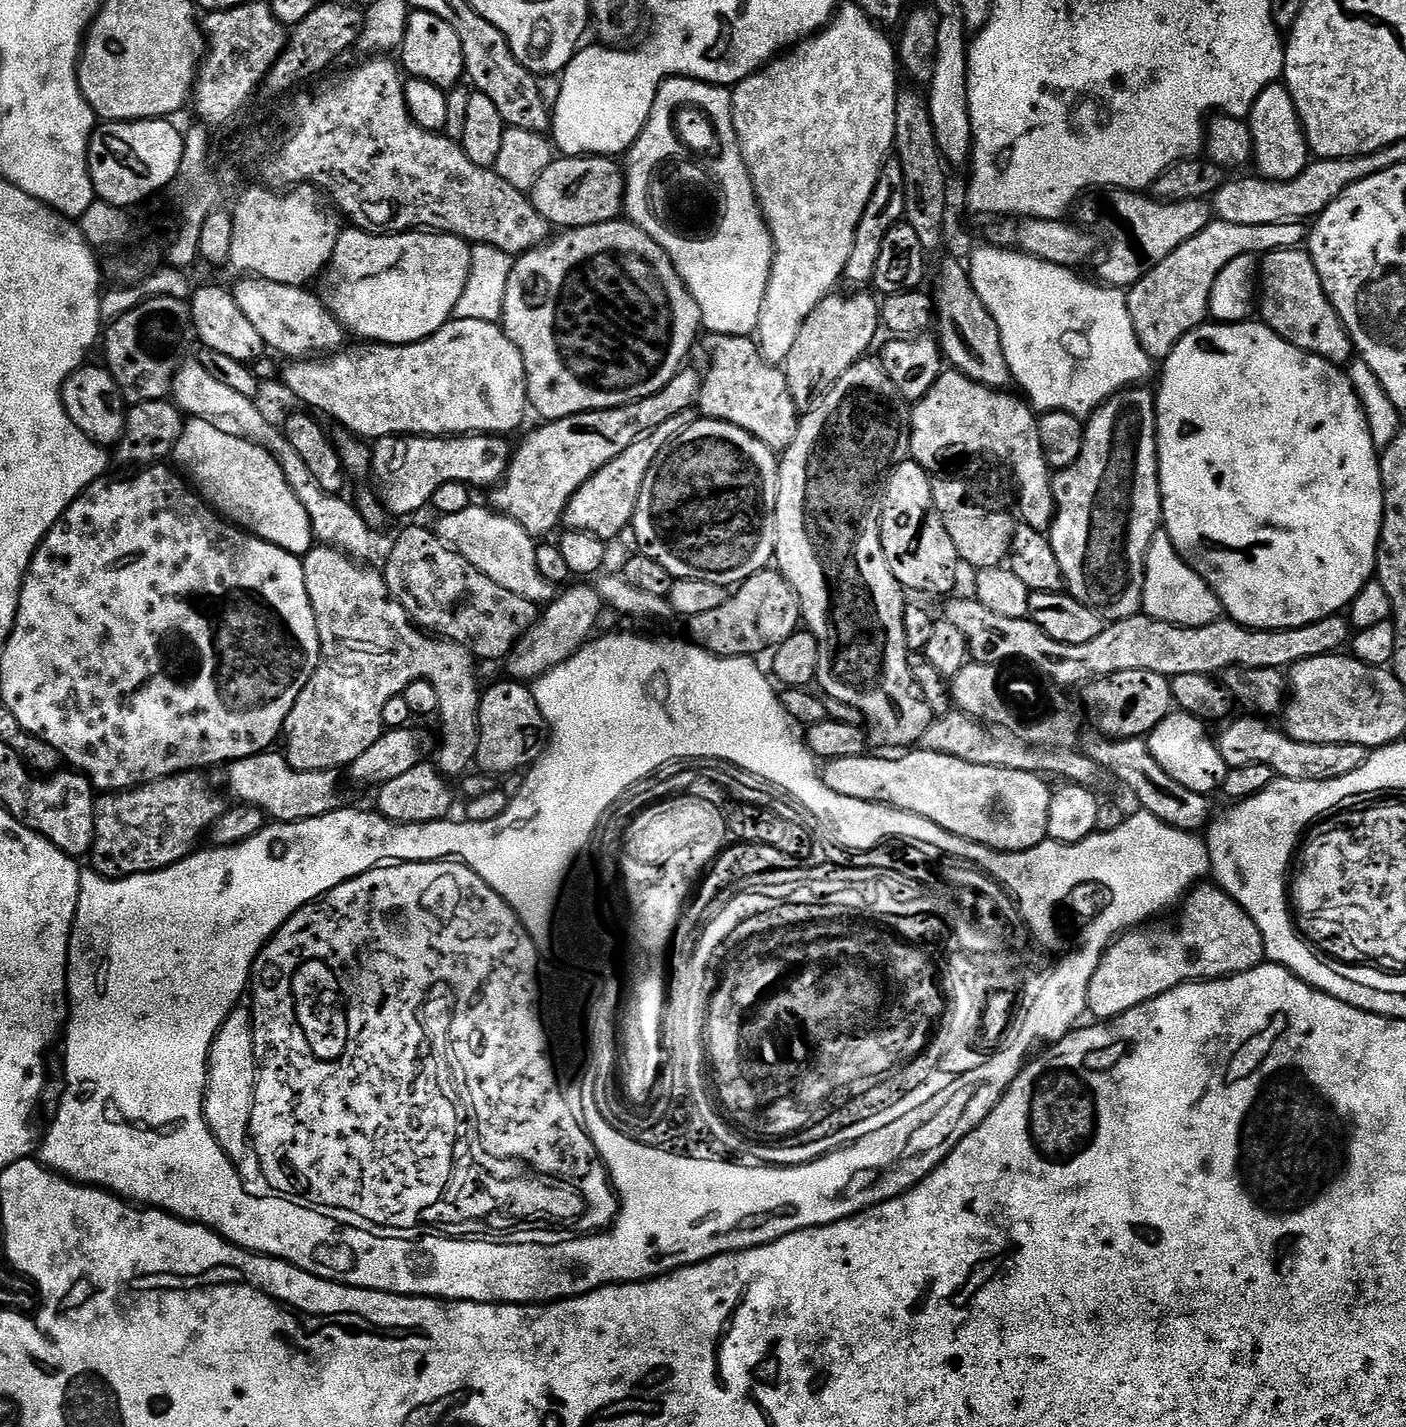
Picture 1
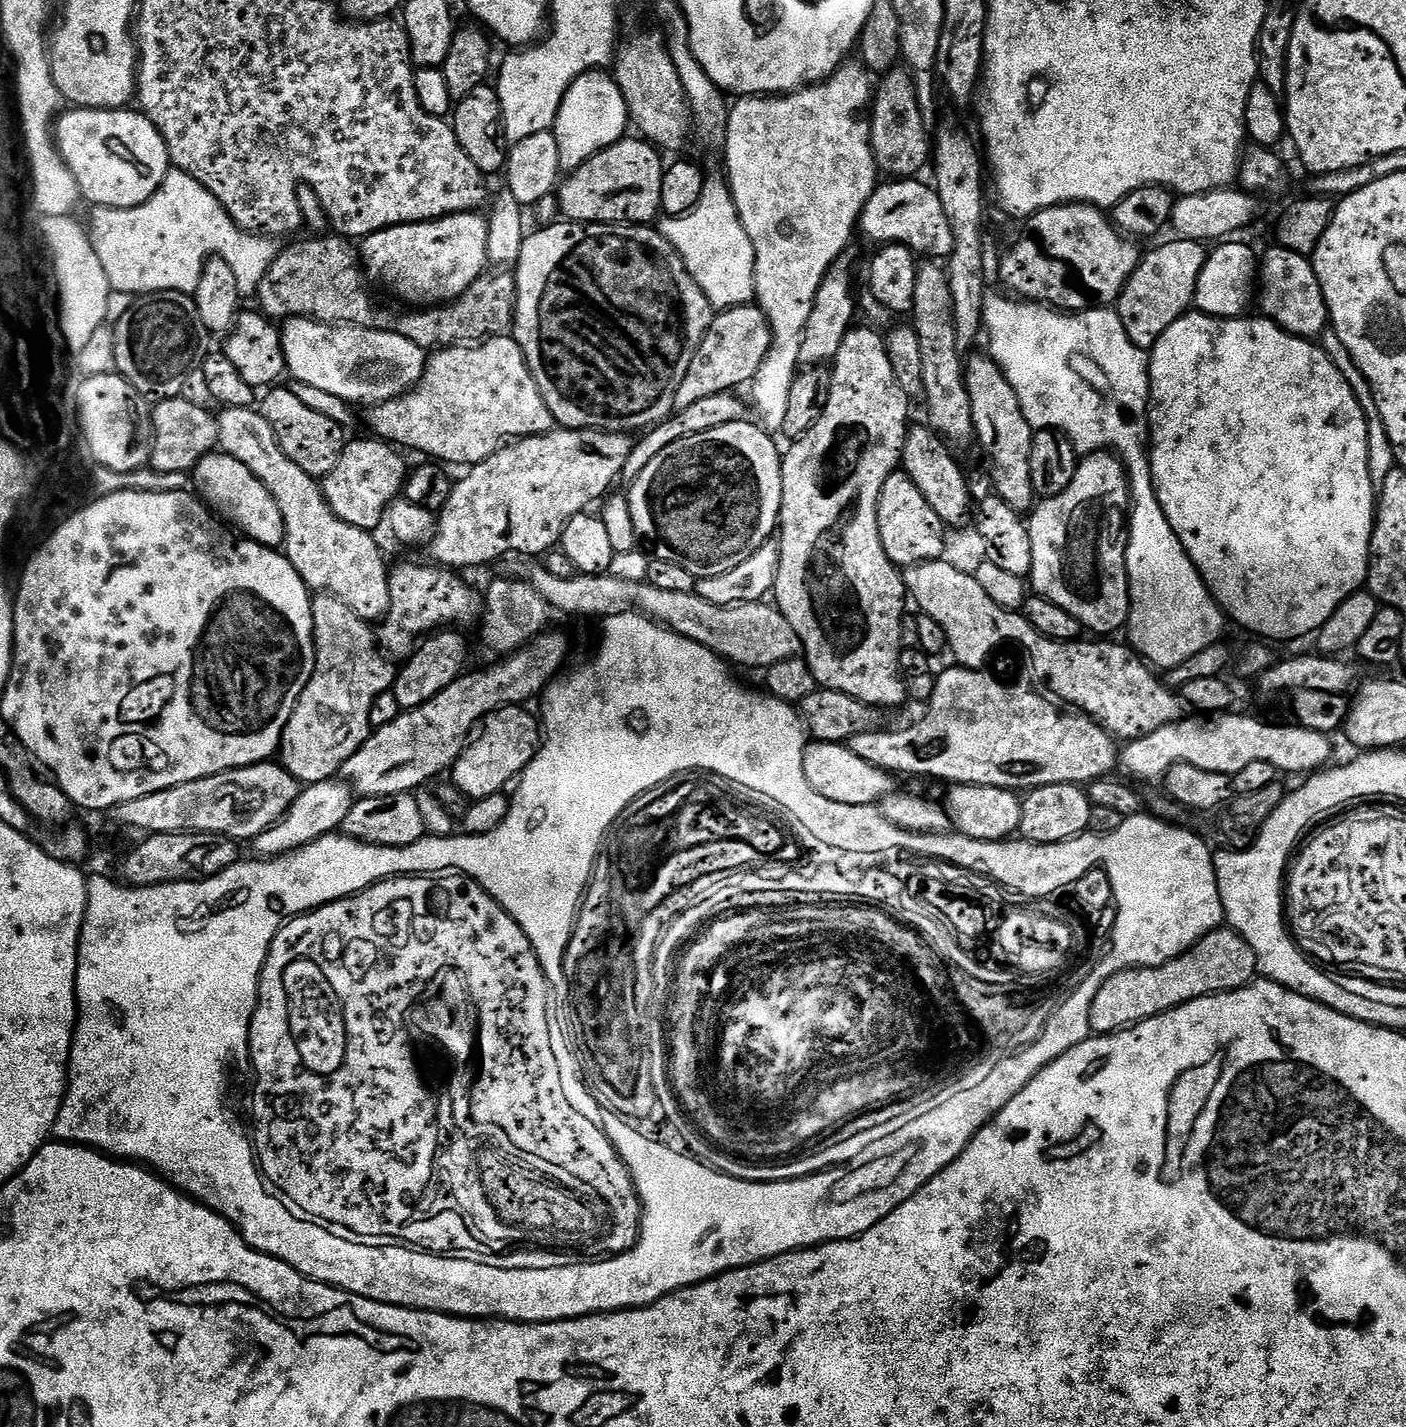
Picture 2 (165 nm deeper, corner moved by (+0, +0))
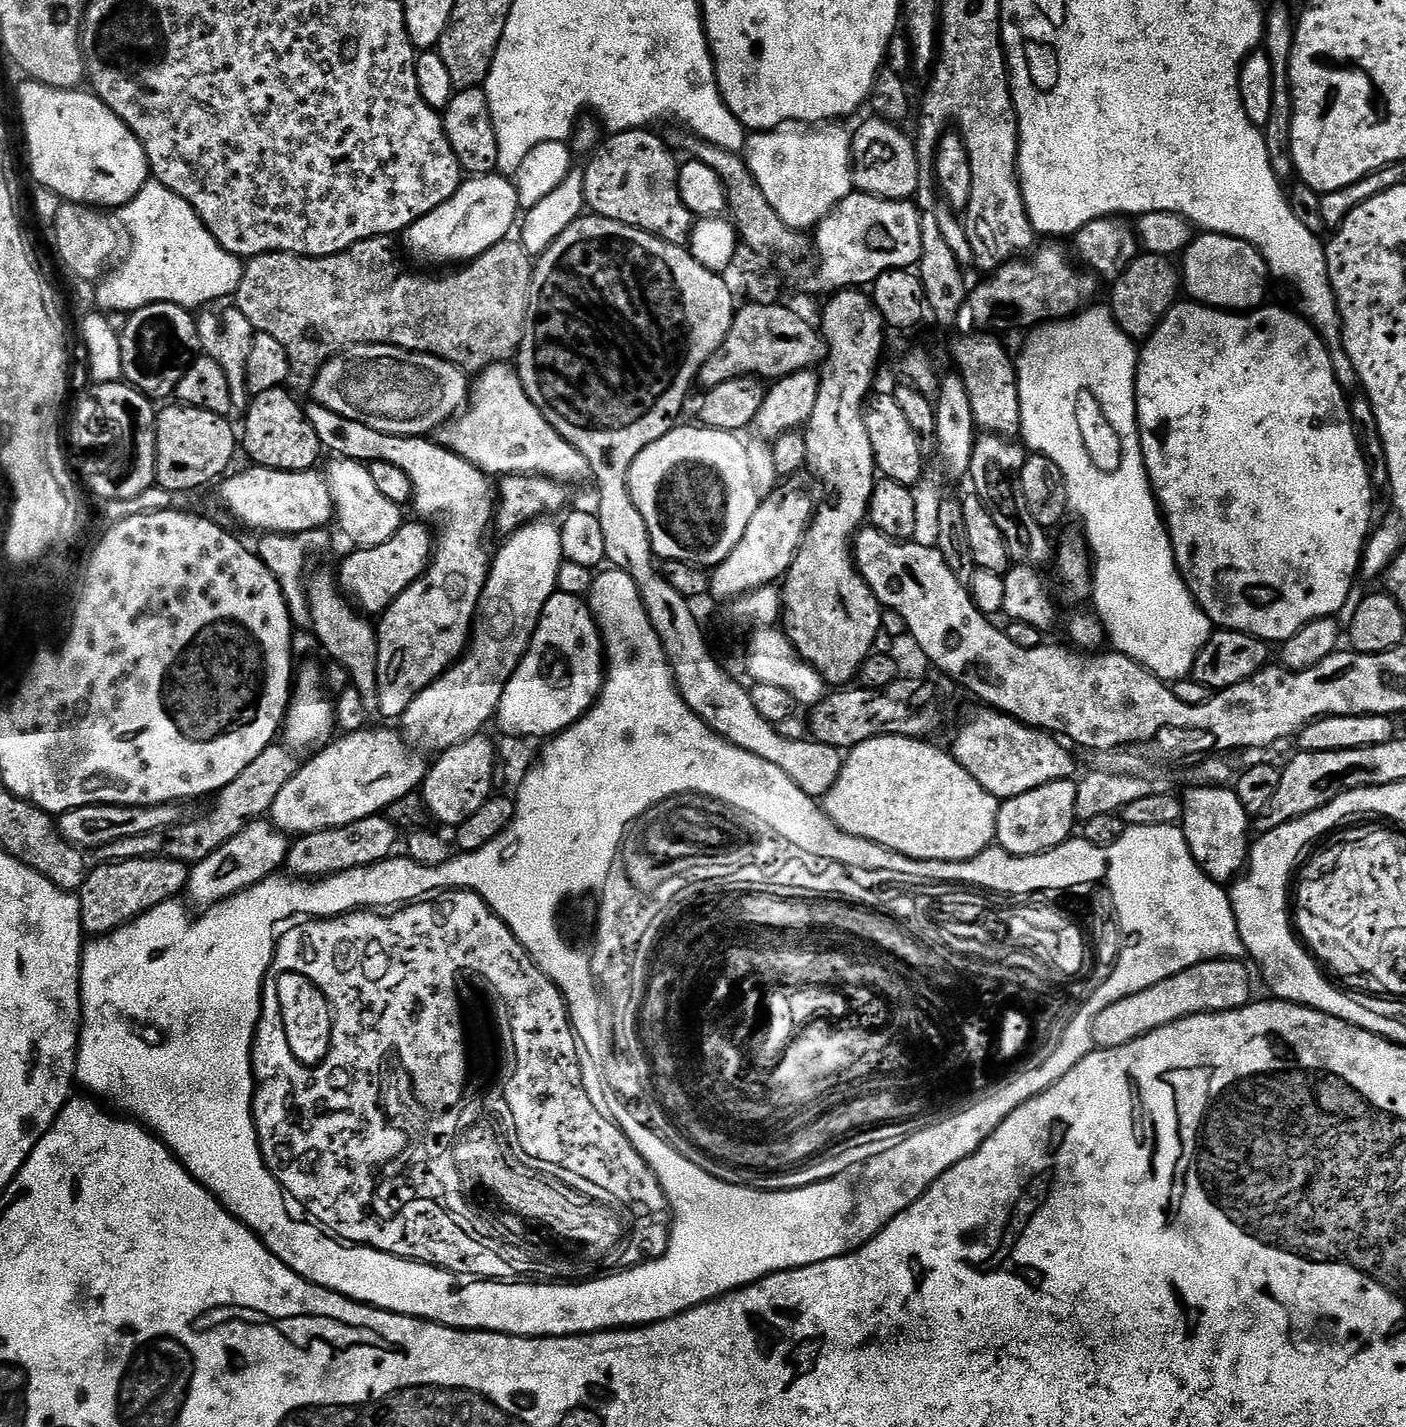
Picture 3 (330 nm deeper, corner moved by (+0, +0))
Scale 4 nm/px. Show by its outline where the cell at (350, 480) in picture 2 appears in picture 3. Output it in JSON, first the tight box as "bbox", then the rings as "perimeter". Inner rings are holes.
{"bbox":[219,466,333,534],"perimeter":[[[248,466],[245,472],[231,476],[219,485],[220,496],[224,499],[225,506],[246,527],[253,528],[256,534],[309,532],[315,528],[327,529],[328,523],[333,523],[332,487],[323,471],[283,472],[273,468]]]}

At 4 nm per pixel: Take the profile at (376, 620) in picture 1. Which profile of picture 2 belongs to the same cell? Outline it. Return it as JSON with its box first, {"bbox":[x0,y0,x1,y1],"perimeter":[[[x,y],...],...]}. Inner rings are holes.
{"bbox":[282,594,397,786],"perimeter":[[[320,594],[313,599],[312,602],[312,635],[316,637],[316,664],[312,668],[312,677],[308,680],[308,685],[300,691],[300,697],[296,700],[296,705],[292,711],[292,716],[288,719],[288,725],[284,727],[284,738],[282,741],[282,763],[288,769],[294,779],[299,780],[301,785],[307,786],[317,784],[323,780],[333,779],[343,769],[344,764],[350,759],[359,748],[367,742],[369,736],[372,735],[374,729],[372,727],[372,707],[374,702],[383,692],[389,691],[396,683],[397,665],[392,665],[393,661],[382,651],[381,645],[378,643],[377,633],[371,632],[369,621],[362,619],[360,615],[350,605],[345,604],[343,600],[339,600],[336,596]]]}

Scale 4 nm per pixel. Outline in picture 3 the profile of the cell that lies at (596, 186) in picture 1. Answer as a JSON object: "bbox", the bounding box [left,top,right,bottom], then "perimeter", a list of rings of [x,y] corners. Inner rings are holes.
{"bbox":[584,130,694,245],"perimeter":[[[633,130],[609,135],[608,145],[589,162],[584,173],[584,202],[595,215],[640,228],[662,238],[668,244],[687,245],[692,238],[694,217],[682,202],[680,164],[652,130]]]}

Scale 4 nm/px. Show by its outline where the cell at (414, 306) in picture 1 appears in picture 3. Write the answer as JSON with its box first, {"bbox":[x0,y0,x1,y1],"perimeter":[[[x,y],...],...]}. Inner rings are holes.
{"bbox":[406,174,521,264],"perimeter":[[[503,174],[472,176],[461,183],[445,204],[412,223],[406,229],[406,237],[409,246],[424,260],[433,260],[436,264],[452,264],[455,260],[471,262],[495,244],[509,239],[511,232],[508,231],[517,227],[521,212],[516,185],[509,177]]]}

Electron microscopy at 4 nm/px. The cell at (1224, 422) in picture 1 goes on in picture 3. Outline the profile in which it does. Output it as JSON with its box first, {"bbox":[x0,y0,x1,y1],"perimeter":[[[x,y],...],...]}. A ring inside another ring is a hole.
{"bbox":[1136,302,1374,642],"perimeter":[[[1195,302],[1177,303],[1164,316],[1164,321],[1156,328],[1155,332],[1143,341],[1142,347],[1138,352],[1136,361],[1136,421],[1140,423],[1140,445],[1144,455],[1144,465],[1148,471],[1148,481],[1152,484],[1152,491],[1156,497],[1157,505],[1168,525],[1168,537],[1172,540],[1172,553],[1176,556],[1176,569],[1180,572],[1180,577],[1184,579],[1184,585],[1192,592],[1196,603],[1204,609],[1208,619],[1212,621],[1217,629],[1230,632],[1245,632],[1251,636],[1256,636],[1259,640],[1269,642],[1283,642],[1288,640],[1302,626],[1306,626],[1315,620],[1335,617],[1336,611],[1348,600],[1348,595],[1352,592],[1352,579],[1357,579],[1360,570],[1360,560],[1364,556],[1364,546],[1368,542],[1370,533],[1373,531],[1372,524],[1372,492],[1374,485],[1368,477],[1368,463],[1364,460],[1364,451],[1360,449],[1360,440],[1356,437],[1356,427],[1352,424],[1352,410],[1350,400],[1345,389],[1340,387],[1338,378],[1334,374],[1334,366],[1330,362],[1330,354],[1324,345],[1324,339],[1316,333],[1309,321],[1303,315],[1287,312],[1284,308],[1268,308],[1261,306],[1253,311],[1237,314],[1218,308],[1209,308]]]}

